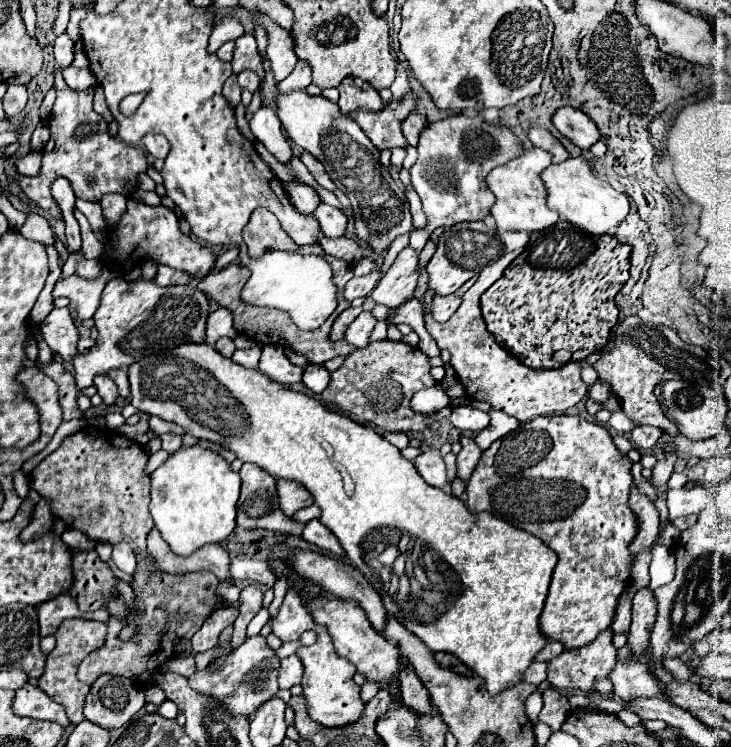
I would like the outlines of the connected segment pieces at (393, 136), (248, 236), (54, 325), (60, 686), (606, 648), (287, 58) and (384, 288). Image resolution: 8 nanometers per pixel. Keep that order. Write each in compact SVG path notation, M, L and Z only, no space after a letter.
M410 94L410 103L402 100L400 103L392 101L386 104L380 112L359 111L352 114L352 118L360 124L360 128L368 134L368 138L376 144L376 148L396 148L406 146L406 140L400 132L400 124L406 114L416 111L416 98Z
M256 208L244 226L244 242L248 246L248 254L252 258L264 256L268 250L282 250L299 252L303 255L314 254L326 256L320 244L298 246L294 244L288 234L282 230L280 222L274 218L274 214L266 208Z
M54 308L46 320L40 324L46 344L60 354L60 358L72 364L74 356L78 356L78 330L70 316L68 308Z
M70 618L70 620L64 620L60 624L60 628L56 630L56 648L48 654L46 658L46 666L44 666L44 674L38 678L38 686L42 690L46 690L46 694L60 702L68 716L72 718L72 722L80 722L84 720L82 716L82 706L84 706L84 696L88 694L88 686L84 682L80 682L76 678L76 670L78 670L78 664L94 650L102 648L104 646L104 638L106 638L106 624L102 622L96 622L96 620L84 620L84 618Z
M612 628L602 630L590 644L582 646L582 648L572 648L562 652L560 656L556 656L554 660L550 660L548 666L548 682L556 688L574 688L574 690L584 690L590 692L596 684L596 680L608 678L608 674L612 672L612 668L616 666L616 648L612 644Z
M256 14L258 24L266 30L268 34L268 48L266 48L266 56L270 58L272 70L276 80L284 80L294 64L296 64L296 54L294 54L294 38L290 34L290 30L280 28L274 20L270 20L268 14Z
M406 246L392 266L384 272L382 280L370 294L376 304L386 304L388 308L396 308L402 302L410 300L418 282L418 256L420 252L412 246Z

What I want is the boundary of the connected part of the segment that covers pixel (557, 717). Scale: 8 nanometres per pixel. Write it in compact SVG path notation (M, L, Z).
M548 688L546 692L542 692L544 698L544 708L538 716L540 722L548 724L552 730L560 730L562 722L566 720L568 712L570 712L570 702L566 696L562 696L558 690Z

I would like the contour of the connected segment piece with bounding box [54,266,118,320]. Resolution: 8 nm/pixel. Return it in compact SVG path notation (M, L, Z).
M108 266L102 270L102 274L92 282L92 280L84 280L76 274L68 276L68 278L60 278L54 286L54 298L66 296L72 304L74 304L80 320L88 320L94 316L94 312L98 310L98 302L100 302L100 292L106 286L108 280L116 278L116 270L108 270Z

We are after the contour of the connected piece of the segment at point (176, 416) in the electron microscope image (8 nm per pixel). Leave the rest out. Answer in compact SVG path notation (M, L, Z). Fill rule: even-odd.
M184 344L172 350L172 354L142 358L128 368L128 378L130 400L138 412L176 422L190 436L216 442L232 450L238 460L252 462L270 476L294 480L308 488L314 504L320 508L320 522L338 538L348 562L368 578L388 614L416 634L432 652L442 650L458 656L484 678L492 696L524 680L524 672L548 644L540 630L540 614L558 560L556 552L540 538L514 528L490 512L472 514L460 498L428 486L416 466L372 428L324 408L302 392L272 382L258 370L236 366L208 344ZM392 544L400 550L400 560L396 560L398 580L392 580L392 568L378 560ZM402 578L412 582L412 596L406 596L408 588Z

